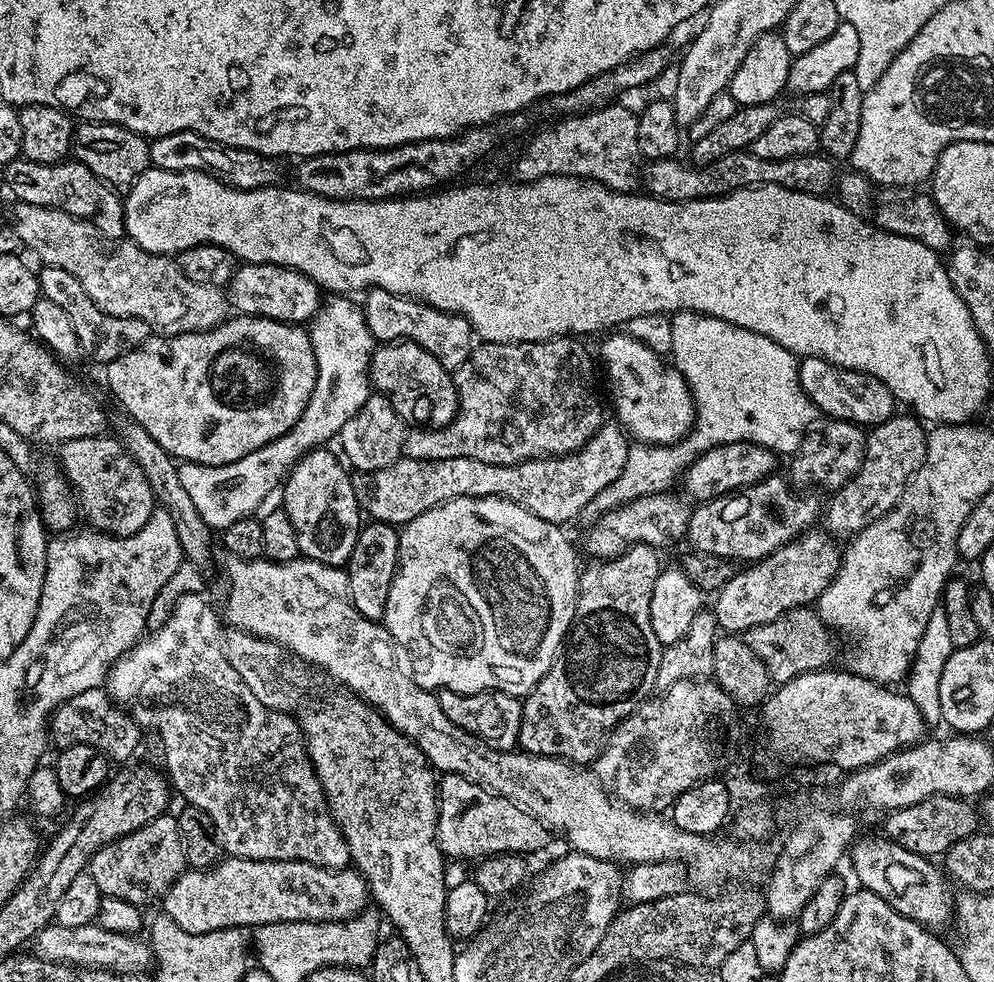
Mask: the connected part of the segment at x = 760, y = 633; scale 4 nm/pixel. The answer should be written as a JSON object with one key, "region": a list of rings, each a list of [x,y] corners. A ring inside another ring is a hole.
{"region":[[[815,607],[792,608],[786,614],[774,618],[774,622],[766,622],[762,626],[754,626],[742,638],[758,658],[762,658],[762,666],[766,666],[768,676],[777,685],[790,682],[807,672],[827,669],[832,660],[833,633],[822,622],[819,611]]]}

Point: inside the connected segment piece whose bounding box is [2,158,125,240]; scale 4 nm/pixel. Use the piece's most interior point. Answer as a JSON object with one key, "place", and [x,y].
{"place":[71,186]}

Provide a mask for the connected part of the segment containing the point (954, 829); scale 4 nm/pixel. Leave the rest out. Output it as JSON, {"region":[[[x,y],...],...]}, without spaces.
{"region":[[[931,796],[914,806],[887,813],[883,817],[883,835],[906,850],[914,850],[914,854],[919,856],[943,857],[950,846],[954,846],[954,842],[962,842],[962,838],[977,835],[978,812],[973,805],[971,808],[968,804],[971,803],[959,796]]]}

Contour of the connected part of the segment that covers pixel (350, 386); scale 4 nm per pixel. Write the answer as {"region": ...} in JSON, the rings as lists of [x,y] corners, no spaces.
{"region":[[[336,294],[325,299],[310,321],[310,335],[316,359],[314,394],[302,410],[302,418],[286,434],[274,438],[266,446],[238,458],[226,466],[179,465],[182,487],[194,502],[202,518],[213,530],[223,530],[230,522],[253,515],[256,507],[267,498],[268,492],[281,487],[282,481],[292,471],[302,456],[312,449],[327,445],[328,439],[339,437],[346,422],[358,414],[359,408],[370,395],[368,363],[378,341],[370,334],[363,307],[355,299]]]}

